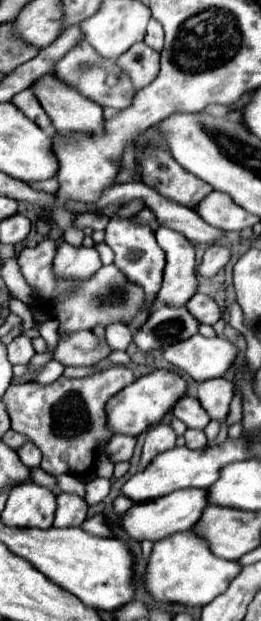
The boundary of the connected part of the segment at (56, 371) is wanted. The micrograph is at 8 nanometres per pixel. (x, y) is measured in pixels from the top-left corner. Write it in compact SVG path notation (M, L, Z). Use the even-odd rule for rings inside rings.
M51 360L45 364L45 367L34 377L33 381L45 385L51 384L53 380L57 380L63 374L63 370L65 370L63 364L59 364L57 360Z

